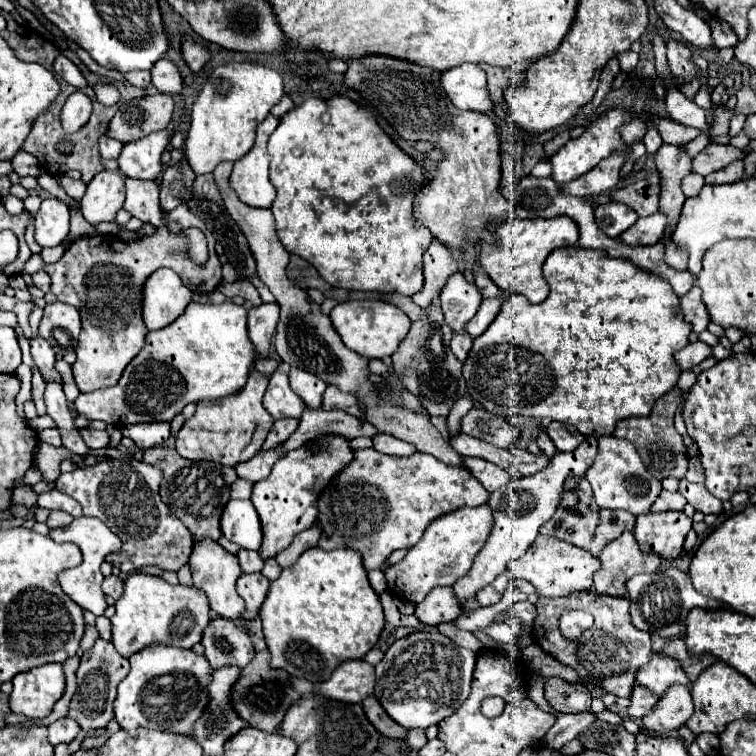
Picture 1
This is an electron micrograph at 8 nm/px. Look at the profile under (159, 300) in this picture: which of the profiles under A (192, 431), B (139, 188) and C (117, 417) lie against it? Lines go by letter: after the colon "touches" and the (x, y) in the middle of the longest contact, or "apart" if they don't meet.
A: apart
B: apart
C: touches (173, 320)

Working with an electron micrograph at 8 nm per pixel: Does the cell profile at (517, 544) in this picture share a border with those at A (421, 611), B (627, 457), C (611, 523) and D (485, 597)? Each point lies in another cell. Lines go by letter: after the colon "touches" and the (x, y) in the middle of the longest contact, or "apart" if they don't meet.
A: touches (456, 599)
B: touches (594, 459)
C: touches (560, 501)
D: touches (481, 588)

